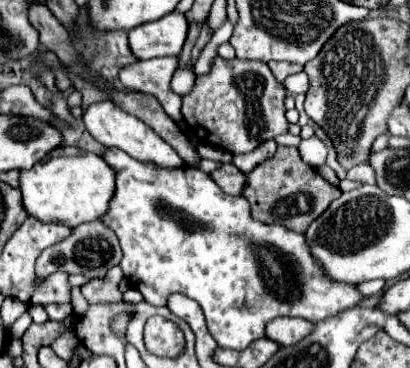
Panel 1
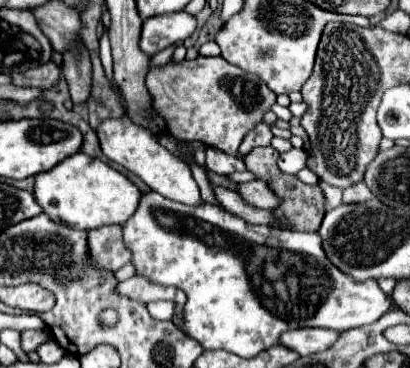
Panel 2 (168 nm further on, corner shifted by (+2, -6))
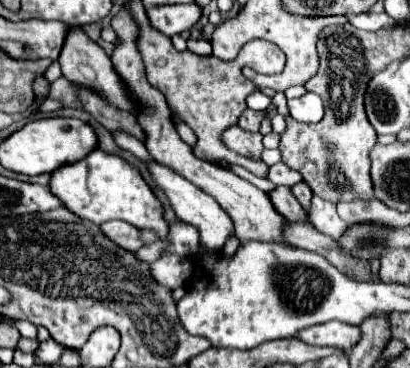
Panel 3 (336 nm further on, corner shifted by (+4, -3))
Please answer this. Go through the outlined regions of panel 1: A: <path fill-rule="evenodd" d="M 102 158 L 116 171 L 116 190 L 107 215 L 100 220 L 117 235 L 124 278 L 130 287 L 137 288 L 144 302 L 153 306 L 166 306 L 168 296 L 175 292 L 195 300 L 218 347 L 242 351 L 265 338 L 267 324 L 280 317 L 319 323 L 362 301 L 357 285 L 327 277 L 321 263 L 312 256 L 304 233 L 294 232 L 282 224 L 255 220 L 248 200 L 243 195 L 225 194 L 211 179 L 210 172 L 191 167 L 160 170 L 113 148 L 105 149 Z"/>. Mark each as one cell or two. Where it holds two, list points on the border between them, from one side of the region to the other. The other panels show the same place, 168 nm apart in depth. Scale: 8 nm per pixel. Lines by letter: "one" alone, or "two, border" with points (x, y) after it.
A: one

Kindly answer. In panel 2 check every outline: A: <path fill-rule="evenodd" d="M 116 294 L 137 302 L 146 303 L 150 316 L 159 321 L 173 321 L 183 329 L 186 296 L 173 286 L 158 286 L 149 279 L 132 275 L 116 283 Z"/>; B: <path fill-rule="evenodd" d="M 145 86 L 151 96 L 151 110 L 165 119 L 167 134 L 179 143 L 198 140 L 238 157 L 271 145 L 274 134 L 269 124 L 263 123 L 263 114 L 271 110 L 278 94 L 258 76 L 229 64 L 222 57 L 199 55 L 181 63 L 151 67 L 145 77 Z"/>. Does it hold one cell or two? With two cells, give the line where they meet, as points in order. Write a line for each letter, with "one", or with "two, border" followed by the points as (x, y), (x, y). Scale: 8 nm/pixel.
A: two, border (146, 303), (154, 299), (172, 301), (174, 303), (172, 320)
B: two, border (262, 123), (259, 123), (246, 134), (238, 146), (237, 153)

